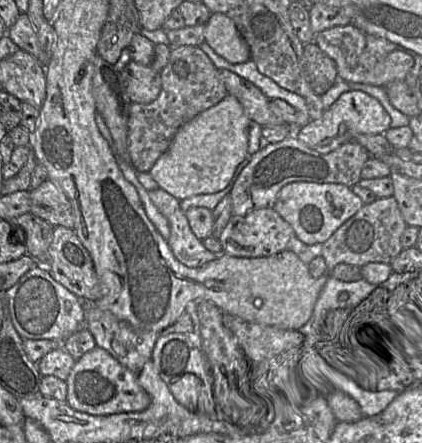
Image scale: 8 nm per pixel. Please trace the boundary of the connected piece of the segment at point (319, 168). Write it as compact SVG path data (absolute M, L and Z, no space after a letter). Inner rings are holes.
M290 135L284 140L269 143L251 156L230 192L232 215L243 216L255 209L273 208L279 191L292 182L336 183L347 187L361 180L364 163L370 153L354 140L348 141L328 154L320 154Z

